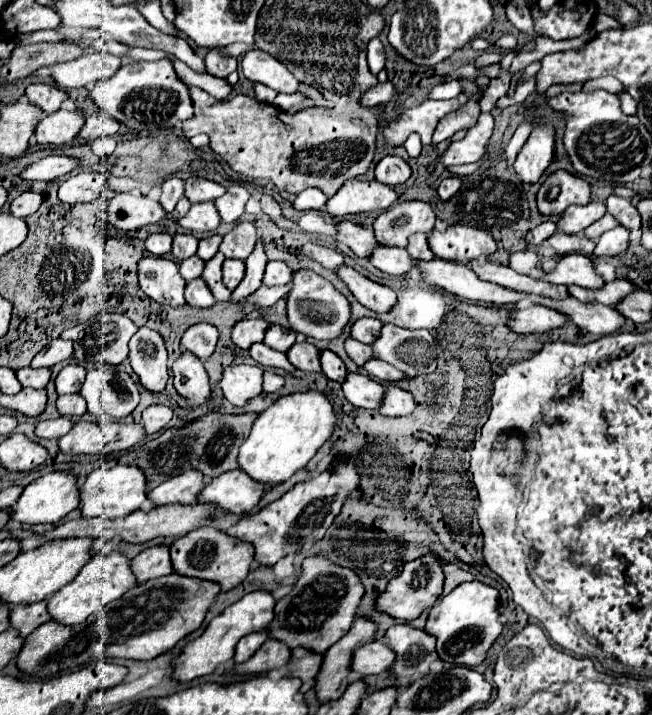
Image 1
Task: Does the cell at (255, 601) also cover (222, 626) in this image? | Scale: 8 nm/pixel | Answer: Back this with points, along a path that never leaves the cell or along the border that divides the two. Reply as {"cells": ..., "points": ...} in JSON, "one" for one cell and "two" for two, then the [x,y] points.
{"cells":"one","points":[[237,614]]}

